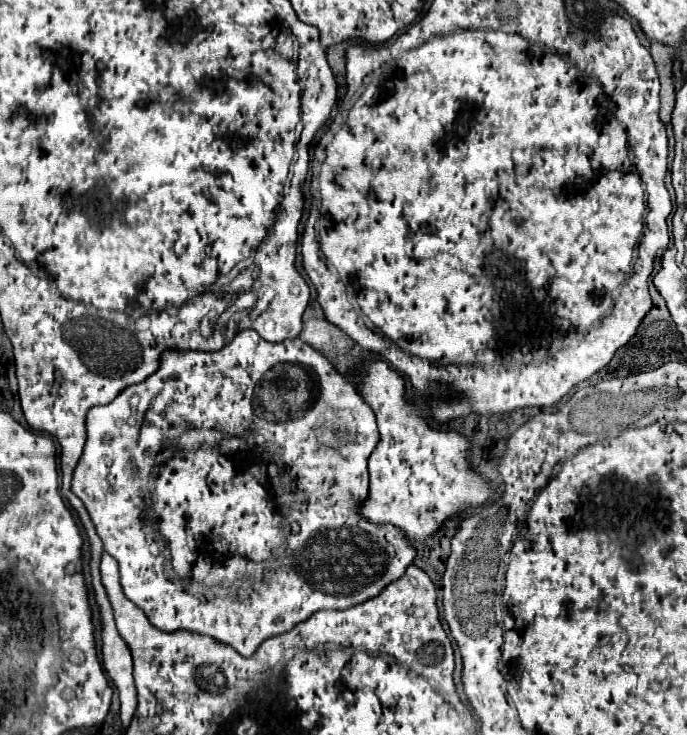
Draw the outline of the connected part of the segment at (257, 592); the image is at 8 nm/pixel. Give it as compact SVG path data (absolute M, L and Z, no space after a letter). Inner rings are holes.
M241 330L241 334L237 334L237 338L233 338L233 342L229 342L229 346L225 346L219 352L193 352L189 356L177 354L175 350L163 352L161 366L159 366L157 374L151 374L145 382L129 386L113 402L109 402L105 406L91 408L87 414L87 444L85 444L83 456L81 456L81 460L75 468L75 474L73 474L73 492L83 500L85 508L87 508L87 512L97 528L97 534L103 540L104 551L109 552L119 562L121 586L123 586L125 596L131 598L131 602L135 602L147 614L147 618L153 626L159 626L159 630L163 630L163 626L165 626L165 632L173 632L175 628L203 632L203 634L217 638L219 642L231 644L241 656L253 656L263 640L277 636L277 634L283 634L283 632L289 632L295 624L307 620L317 610L323 610L323 608L345 610L349 606L355 606L359 602L365 602L365 600L377 596L385 586L389 586L391 582L401 578L405 574L405 568L413 562L415 550L409 542L405 542L405 538L401 538L399 530L393 530L393 526L371 524L369 520L357 516L357 512L355 512L357 504L361 500L365 500L365 496L369 492L367 458L373 452L373 448L377 446L375 442L379 442L379 436L377 436L377 424L375 424L373 410L361 400L361 396L355 392L355 388L349 382L345 382L345 378L333 368L333 364L323 354L319 354L315 348L301 342L299 338L285 340L281 344L271 344L271 342L265 342L255 330ZM187 428L219 428L225 434L231 434L231 438L217 444L217 446L205 444L197 452L195 450L181 452L157 470L155 458L163 450L163 440L177 440L187 432ZM277 450L283 456L283 464L285 464L287 472L283 470L283 466L279 466L279 470L277 470ZM283 474L289 478L289 488L283 484ZM151 518L155 520L157 528L153 526ZM167 548L171 550L171 556L173 556L173 560L171 560L173 568L169 566ZM249 562L253 562L253 568L247 568L247 572L245 572L245 566ZM185 572L189 572L191 578L197 580L196 586L187 584L188 580L183 579ZM198 582L207 586L207 590L213 590L213 588L221 590L221 594L206 593Z

